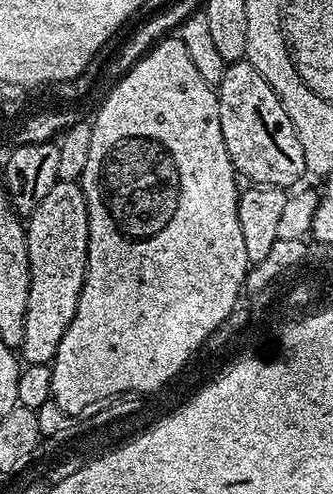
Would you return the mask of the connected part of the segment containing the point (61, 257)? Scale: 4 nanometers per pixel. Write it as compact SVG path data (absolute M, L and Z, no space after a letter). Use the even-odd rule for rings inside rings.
M55 181L52 191L40 199L40 207L30 213L24 232L30 286L27 289L20 357L27 365L50 365L68 323L74 318L82 280L86 278L88 213L81 184L78 181Z

